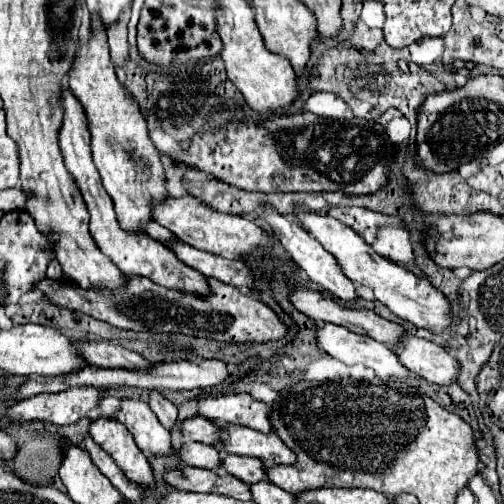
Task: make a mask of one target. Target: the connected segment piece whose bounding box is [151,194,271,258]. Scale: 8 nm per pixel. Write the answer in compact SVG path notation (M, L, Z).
M185 194L181 198L167 196L165 200L155 202L151 216L155 222L159 222L167 230L171 230L181 242L185 242L197 250L205 250L205 252L223 256L223 258L241 258L243 254L249 254L255 248L267 246L271 242L269 236L259 226L255 226L251 220L245 220L235 214L217 212L211 206L207 206L201 198L195 198L191 194Z

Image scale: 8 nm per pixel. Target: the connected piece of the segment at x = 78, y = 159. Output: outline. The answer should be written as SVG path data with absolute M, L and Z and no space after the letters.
M69 88L61 90L61 104L63 104L63 124L59 130L61 154L65 158L65 166L67 166L69 174L77 182L81 196L85 200L85 206L87 206L89 218L91 218L89 220L89 232L91 232L93 240L97 242L97 246L111 258L111 262L123 274L145 276L145 278L151 278L155 284L165 286L165 288L173 288L173 290L207 294L209 286L207 286L205 276L195 272L193 268L189 268L181 260L177 260L177 256L169 248L165 248L163 244L159 244L157 240L149 238L143 232L123 232L123 228L119 228L119 222L117 222L115 210L113 210L113 200L107 194L107 190L103 188L99 172L97 172L93 158L91 158L91 134L89 134L89 124L85 118L83 106L75 100L75 96Z

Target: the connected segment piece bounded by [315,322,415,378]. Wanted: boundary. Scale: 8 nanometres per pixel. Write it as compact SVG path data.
M319 322L317 324L317 330L315 330L315 342L317 342L317 348L323 352L323 354L329 354L331 358L347 364L347 366L355 366L355 364L361 364L365 368L371 368L379 378L385 378L385 376L399 376L399 378L405 378L405 376L415 376L413 372L409 372L407 368L403 368L397 360L397 356L381 342L375 342L367 336L359 336L359 334L353 334L349 332L347 328L343 326L335 326L335 324L329 324L329 322Z

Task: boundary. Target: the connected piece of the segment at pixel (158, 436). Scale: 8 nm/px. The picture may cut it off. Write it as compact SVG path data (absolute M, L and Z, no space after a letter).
M121 398L119 412L123 424L133 434L135 444L143 452L169 456L169 452L173 450L169 440L169 430L159 424L157 416L151 412L151 408L147 408L147 402Z

